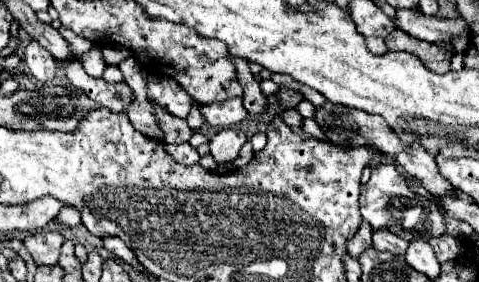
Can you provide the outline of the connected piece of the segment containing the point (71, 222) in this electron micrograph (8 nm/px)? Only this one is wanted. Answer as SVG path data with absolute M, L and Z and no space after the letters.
M65 206L65 208L63 208L61 212L59 212L57 220L59 220L61 224L65 224L65 226L73 228L73 226L77 226L77 224L81 222L81 214L79 214L79 210L77 210L77 208L71 208L71 206Z

